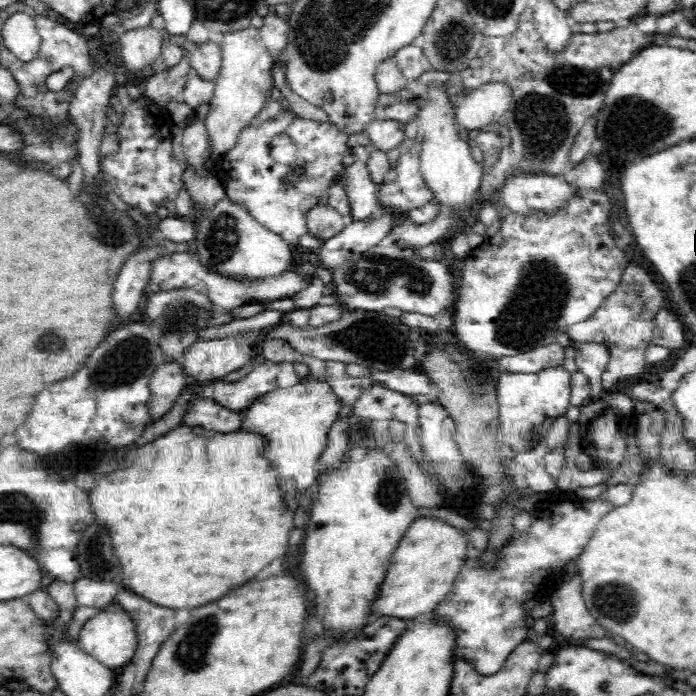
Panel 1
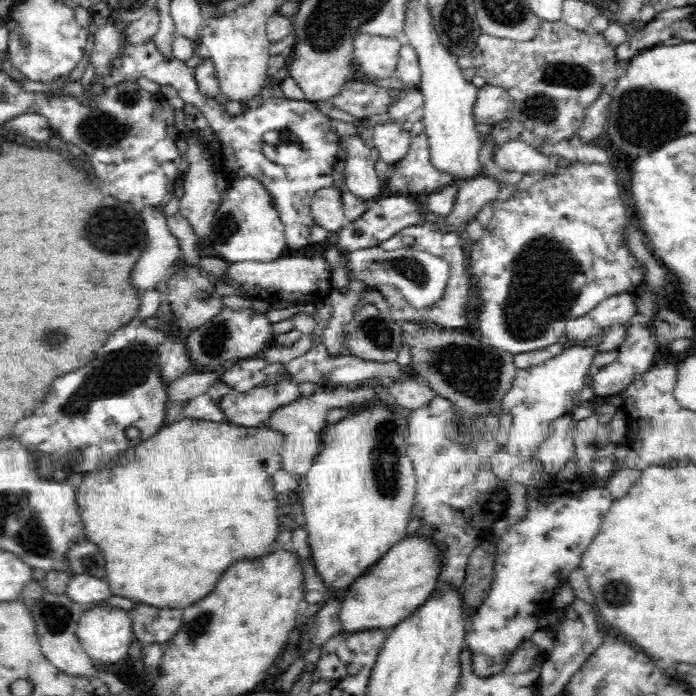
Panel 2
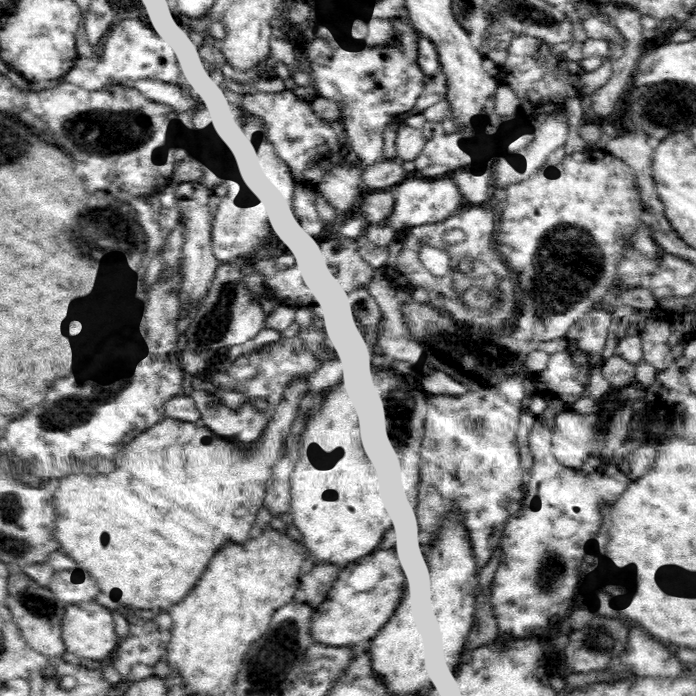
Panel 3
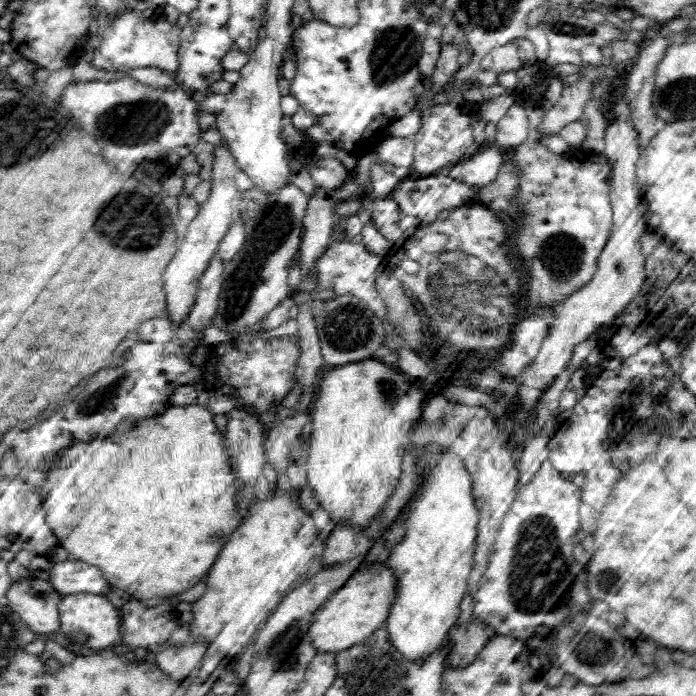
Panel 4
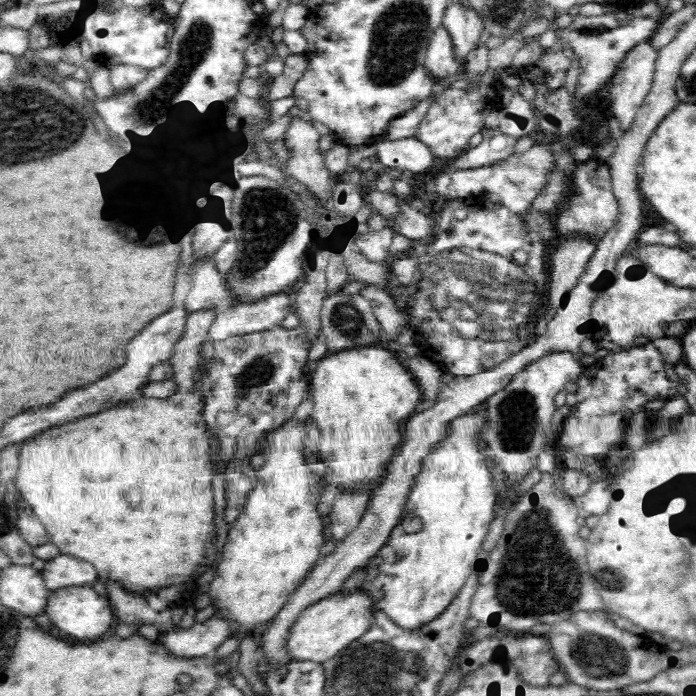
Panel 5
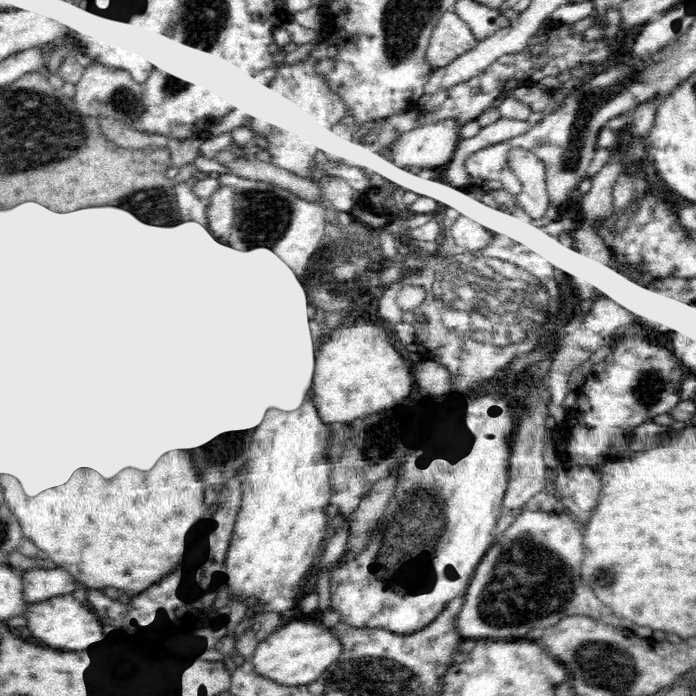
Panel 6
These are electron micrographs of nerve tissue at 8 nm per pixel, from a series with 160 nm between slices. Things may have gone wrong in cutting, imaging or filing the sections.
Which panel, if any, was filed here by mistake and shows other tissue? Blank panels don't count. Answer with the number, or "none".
none

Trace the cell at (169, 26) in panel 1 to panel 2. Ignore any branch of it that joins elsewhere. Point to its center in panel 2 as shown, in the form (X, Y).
(187, 15)

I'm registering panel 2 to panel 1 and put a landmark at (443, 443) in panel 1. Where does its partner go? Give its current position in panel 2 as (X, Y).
(443, 443)

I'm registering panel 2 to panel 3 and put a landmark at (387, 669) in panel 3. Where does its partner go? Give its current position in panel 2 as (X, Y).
(397, 665)

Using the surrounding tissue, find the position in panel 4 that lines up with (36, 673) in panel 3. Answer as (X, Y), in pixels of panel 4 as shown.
(44, 670)

